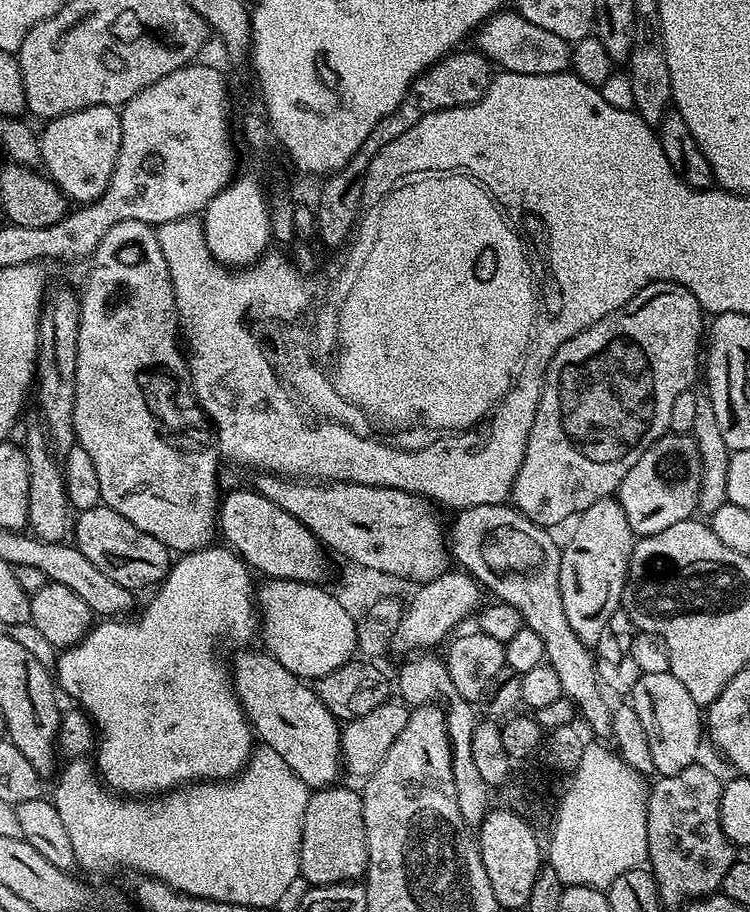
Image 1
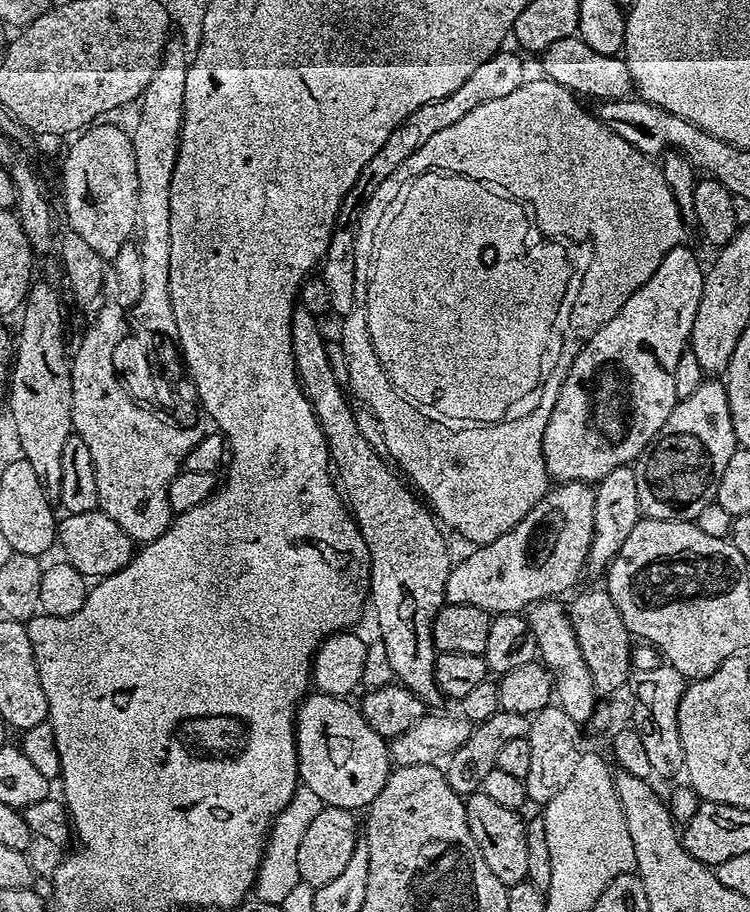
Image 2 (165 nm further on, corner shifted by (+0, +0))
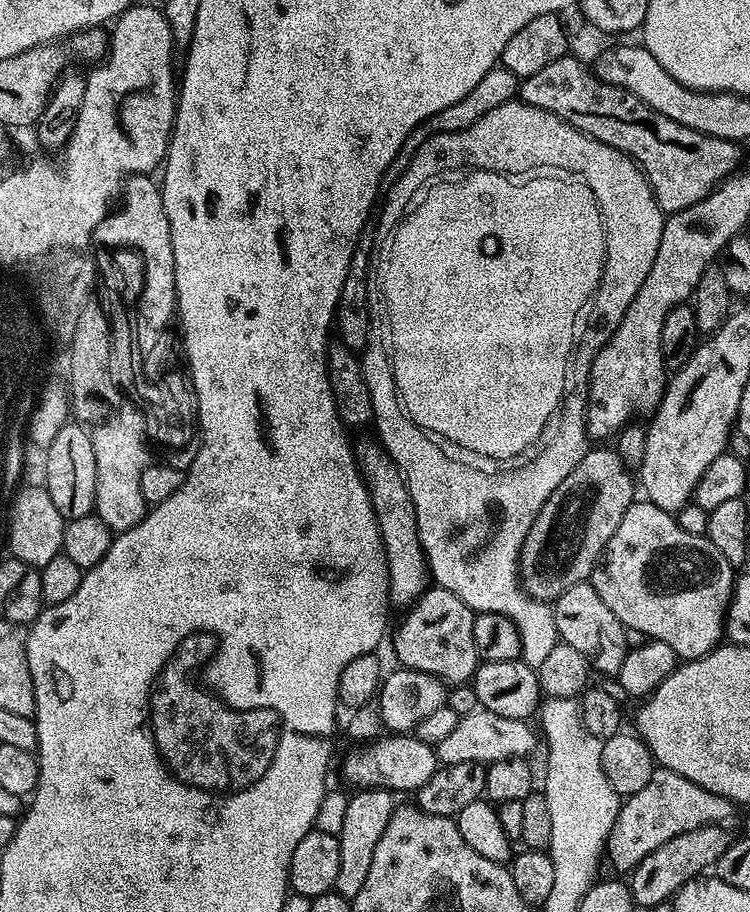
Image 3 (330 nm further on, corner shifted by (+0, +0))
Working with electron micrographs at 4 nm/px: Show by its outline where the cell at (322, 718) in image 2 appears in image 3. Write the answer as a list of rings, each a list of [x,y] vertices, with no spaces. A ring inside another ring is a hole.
[[[384,734],[373,739],[367,746],[356,746],[344,760],[344,776],[356,790],[387,788],[396,794],[414,794],[422,786],[426,786],[426,782],[430,782],[437,767],[433,745],[422,742],[414,734]]]

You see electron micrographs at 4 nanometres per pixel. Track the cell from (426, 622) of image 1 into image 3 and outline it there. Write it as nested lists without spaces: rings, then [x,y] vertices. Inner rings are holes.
[[[596,446],[589,450],[562,478],[562,486],[546,498],[542,510],[534,518],[534,526],[530,526],[530,534],[526,536],[526,542],[520,551],[520,579],[524,591],[529,592],[535,600],[555,602],[558,597],[570,586],[585,583],[597,571],[601,563],[604,547],[610,542],[614,530],[618,530],[618,522],[622,522],[622,514],[634,503],[632,496],[632,484],[634,488],[634,476],[630,473],[629,465],[625,464],[622,457],[608,446]]]

